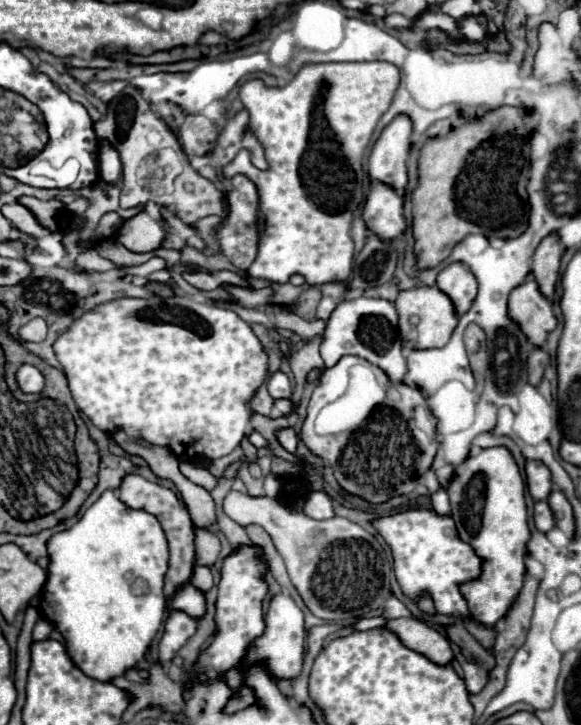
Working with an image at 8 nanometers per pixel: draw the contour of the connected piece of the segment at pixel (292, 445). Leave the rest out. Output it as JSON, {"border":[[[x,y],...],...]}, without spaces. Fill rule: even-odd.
{"border":[[[287,428],[287,430],[279,430],[277,432],[277,438],[281,442],[283,448],[287,448],[289,452],[297,452],[297,434],[293,428]]]}

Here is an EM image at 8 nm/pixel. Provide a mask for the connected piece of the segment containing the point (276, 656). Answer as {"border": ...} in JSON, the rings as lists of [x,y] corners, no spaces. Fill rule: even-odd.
{"border":[[[277,594],[269,602],[269,610],[265,614],[265,632],[261,638],[253,640],[245,664],[255,664],[263,662],[275,678],[295,678],[301,672],[303,666],[303,646],[305,646],[305,626],[303,626],[303,612],[301,608],[293,602],[291,596]]]}

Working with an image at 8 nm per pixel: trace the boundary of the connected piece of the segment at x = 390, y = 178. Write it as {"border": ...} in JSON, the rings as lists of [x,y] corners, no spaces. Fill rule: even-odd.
{"border":[[[397,114],[381,132],[369,154],[369,176],[381,180],[395,190],[407,186],[407,156],[409,156],[409,136],[413,132],[411,118],[407,114]]]}

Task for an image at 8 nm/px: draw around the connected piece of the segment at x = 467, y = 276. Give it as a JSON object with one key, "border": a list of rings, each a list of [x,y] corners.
{"border":[[[453,262],[445,266],[437,276],[437,286],[447,296],[451,296],[459,316],[469,310],[469,306],[477,296],[477,280],[473,272],[461,262]]]}

